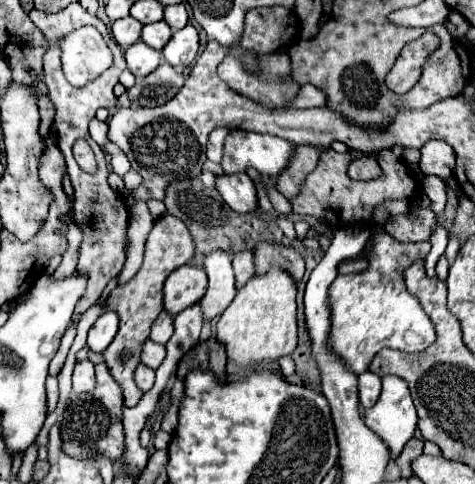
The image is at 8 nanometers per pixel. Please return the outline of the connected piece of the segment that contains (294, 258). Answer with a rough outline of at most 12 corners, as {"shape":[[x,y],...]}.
{"shape":[[257,244],[257,274],[281,268],[297,284],[305,262],[297,250]]}

